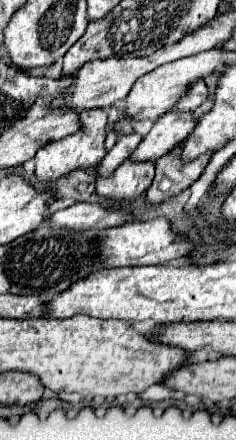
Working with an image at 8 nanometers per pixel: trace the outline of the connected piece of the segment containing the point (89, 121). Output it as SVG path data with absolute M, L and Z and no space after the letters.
M104 109L82 111L80 125L82 125L82 129L78 133L68 135L62 141L54 141L54 143L48 143L42 149L38 149L38 153L34 155L34 161L36 161L36 177L40 181L56 181L58 177L62 177L74 169L92 167L104 159L104 155L106 155L104 139L106 139L106 125L108 125L108 115L104 113Z

